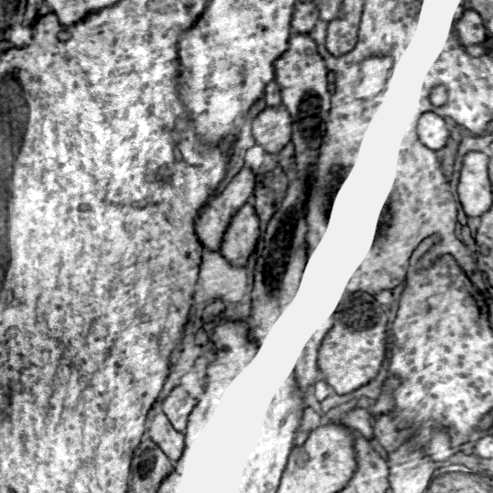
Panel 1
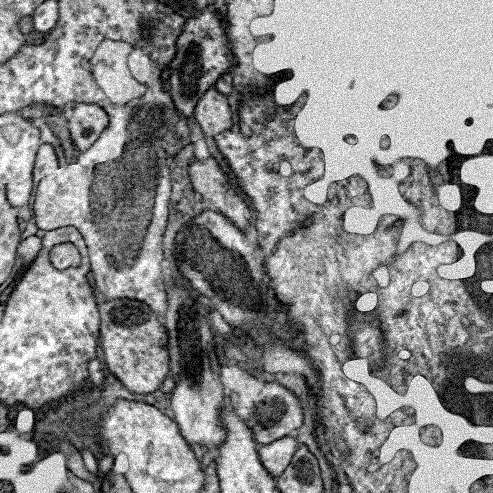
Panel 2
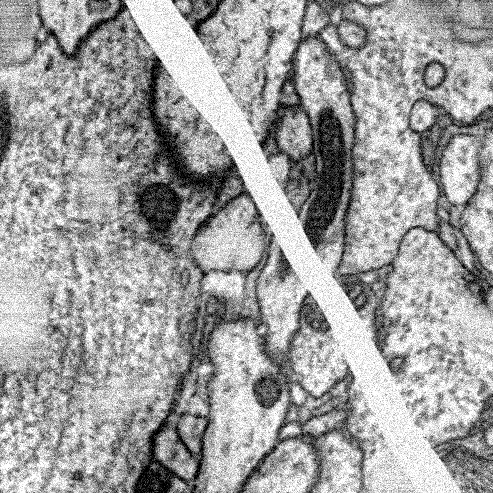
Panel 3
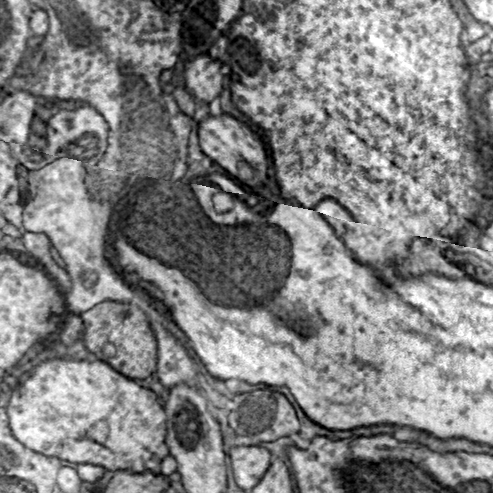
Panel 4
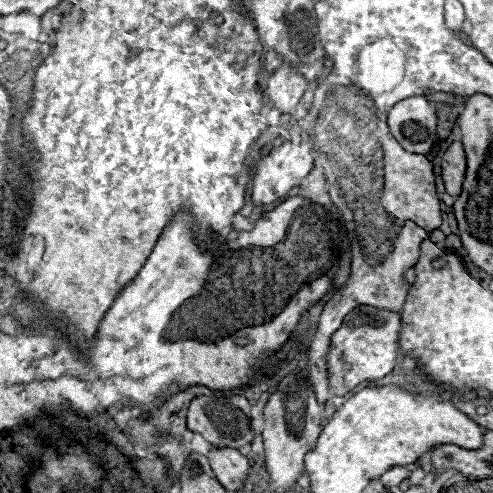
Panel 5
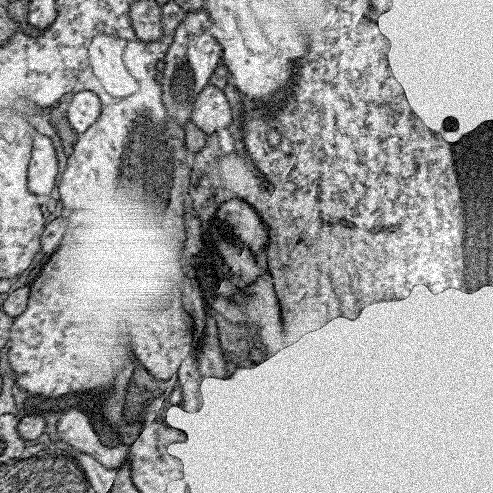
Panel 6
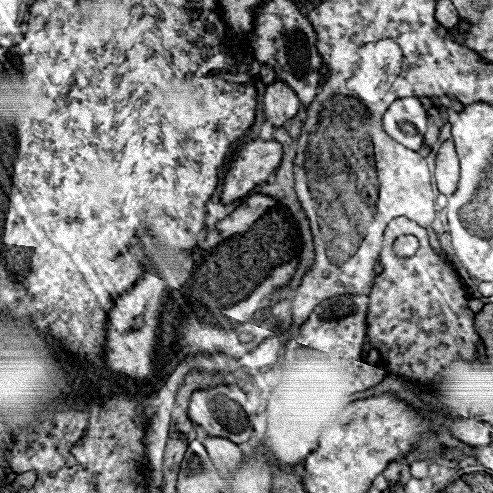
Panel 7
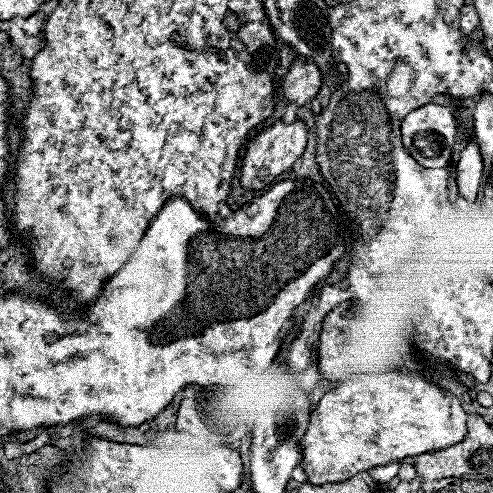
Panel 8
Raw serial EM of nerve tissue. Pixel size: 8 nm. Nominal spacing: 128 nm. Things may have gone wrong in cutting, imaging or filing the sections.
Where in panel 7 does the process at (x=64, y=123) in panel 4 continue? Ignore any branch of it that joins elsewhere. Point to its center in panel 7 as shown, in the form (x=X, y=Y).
(x=406, y=119)

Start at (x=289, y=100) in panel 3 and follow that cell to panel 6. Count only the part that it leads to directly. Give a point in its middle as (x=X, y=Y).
(x=220, y=76)

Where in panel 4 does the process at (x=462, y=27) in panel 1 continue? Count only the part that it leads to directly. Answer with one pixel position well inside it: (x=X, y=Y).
(x=38, y=22)

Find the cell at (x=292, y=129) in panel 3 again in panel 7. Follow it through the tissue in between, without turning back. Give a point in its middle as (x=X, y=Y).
(x=281, y=103)

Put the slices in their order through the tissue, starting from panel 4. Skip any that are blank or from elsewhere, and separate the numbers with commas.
4, 8, 5, 7, 2, 6, 1, 3

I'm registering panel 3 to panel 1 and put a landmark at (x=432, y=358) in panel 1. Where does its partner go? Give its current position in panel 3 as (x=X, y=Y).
(x=433, y=339)

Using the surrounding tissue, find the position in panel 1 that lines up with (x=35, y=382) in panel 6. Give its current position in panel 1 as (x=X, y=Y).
(x=480, y=402)

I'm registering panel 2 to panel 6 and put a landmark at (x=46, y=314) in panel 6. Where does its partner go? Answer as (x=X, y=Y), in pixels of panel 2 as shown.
(x=26, y=330)

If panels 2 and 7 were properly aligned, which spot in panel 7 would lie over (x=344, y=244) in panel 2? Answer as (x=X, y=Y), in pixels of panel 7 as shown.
(x=119, y=236)

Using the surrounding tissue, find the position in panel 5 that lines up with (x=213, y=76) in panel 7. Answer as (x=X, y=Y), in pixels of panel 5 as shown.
(x=217, y=73)

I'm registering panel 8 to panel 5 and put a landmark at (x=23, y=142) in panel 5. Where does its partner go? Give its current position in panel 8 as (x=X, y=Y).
(x=11, y=134)

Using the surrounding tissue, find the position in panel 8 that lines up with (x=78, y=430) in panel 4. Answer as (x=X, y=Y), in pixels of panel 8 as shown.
(x=397, y=434)

